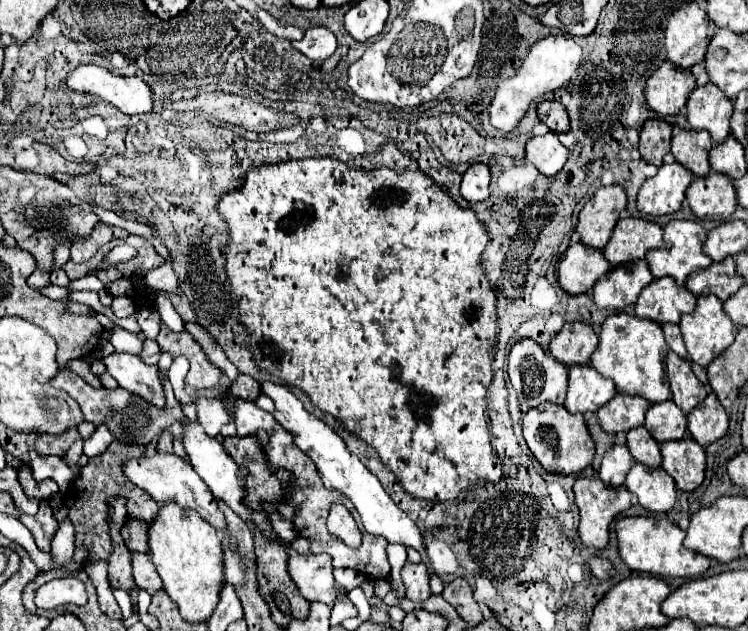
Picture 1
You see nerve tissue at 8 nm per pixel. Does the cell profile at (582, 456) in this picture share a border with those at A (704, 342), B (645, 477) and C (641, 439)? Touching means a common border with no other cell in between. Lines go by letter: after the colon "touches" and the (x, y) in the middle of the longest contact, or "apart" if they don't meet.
A: apart
B: apart
C: apart

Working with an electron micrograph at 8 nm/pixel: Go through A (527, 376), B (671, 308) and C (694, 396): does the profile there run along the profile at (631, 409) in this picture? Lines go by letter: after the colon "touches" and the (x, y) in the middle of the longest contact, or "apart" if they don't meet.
A: apart
B: apart
C: apart

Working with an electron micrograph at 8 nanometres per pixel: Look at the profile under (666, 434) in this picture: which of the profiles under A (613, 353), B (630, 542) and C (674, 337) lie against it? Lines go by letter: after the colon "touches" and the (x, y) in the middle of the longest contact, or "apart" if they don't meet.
A: touches (661, 401)
B: apart
C: apart

